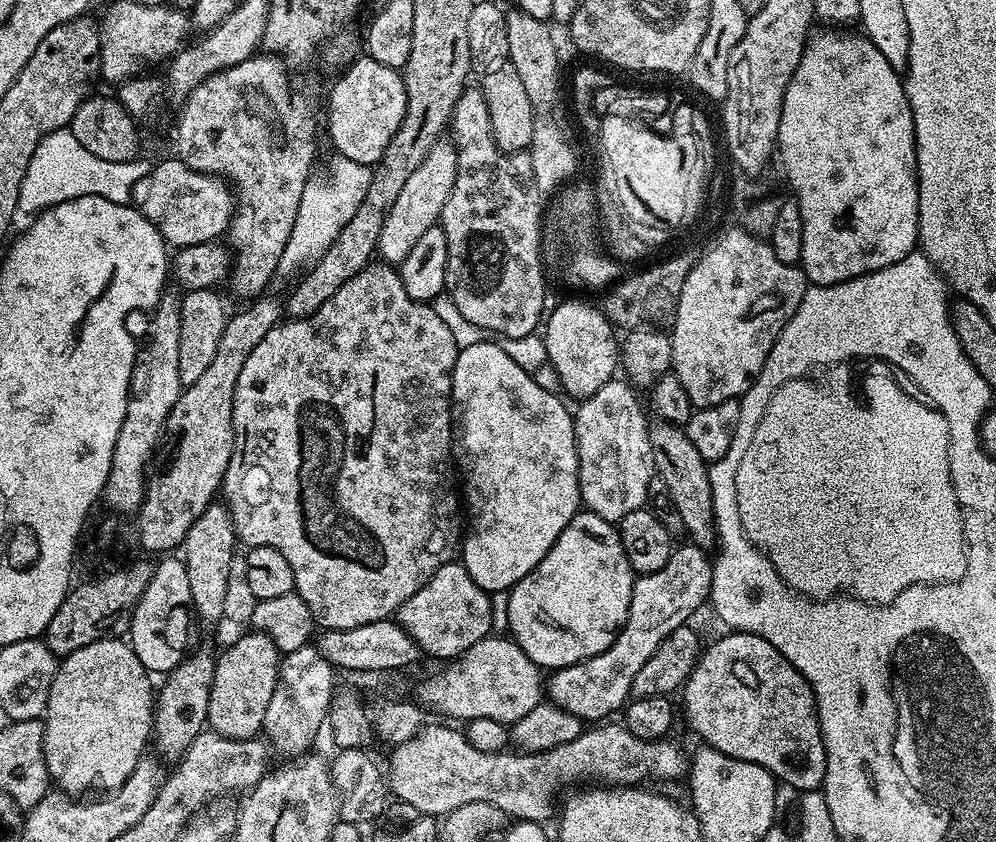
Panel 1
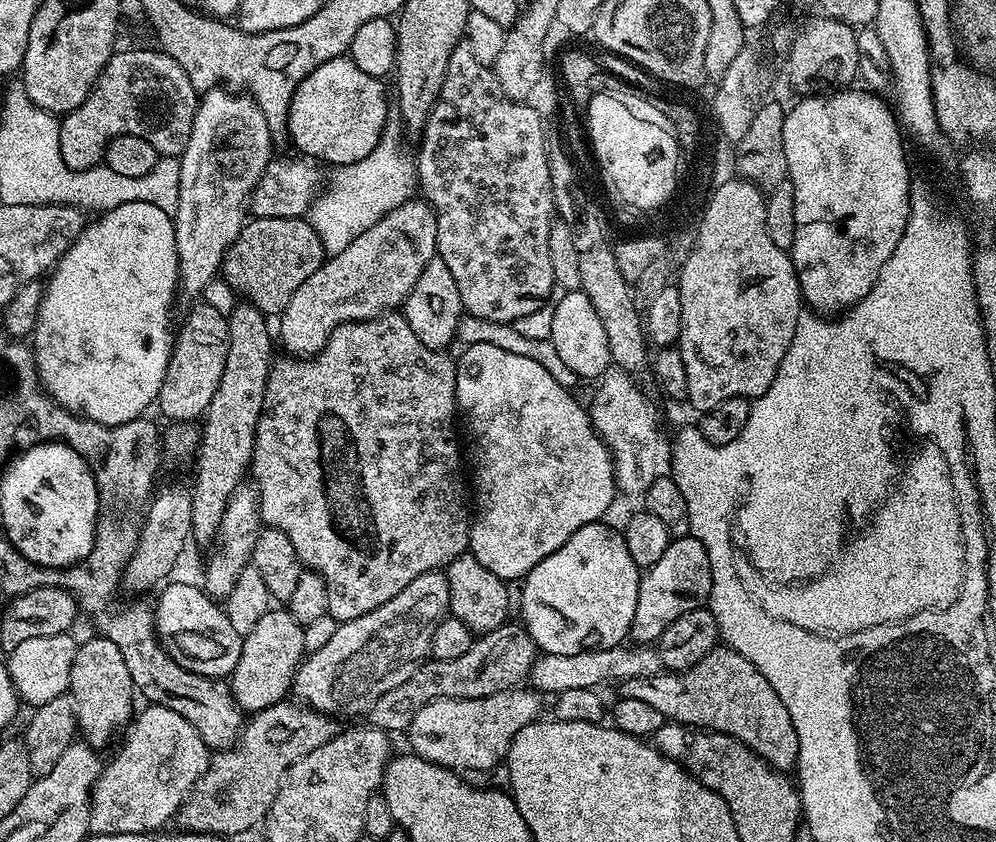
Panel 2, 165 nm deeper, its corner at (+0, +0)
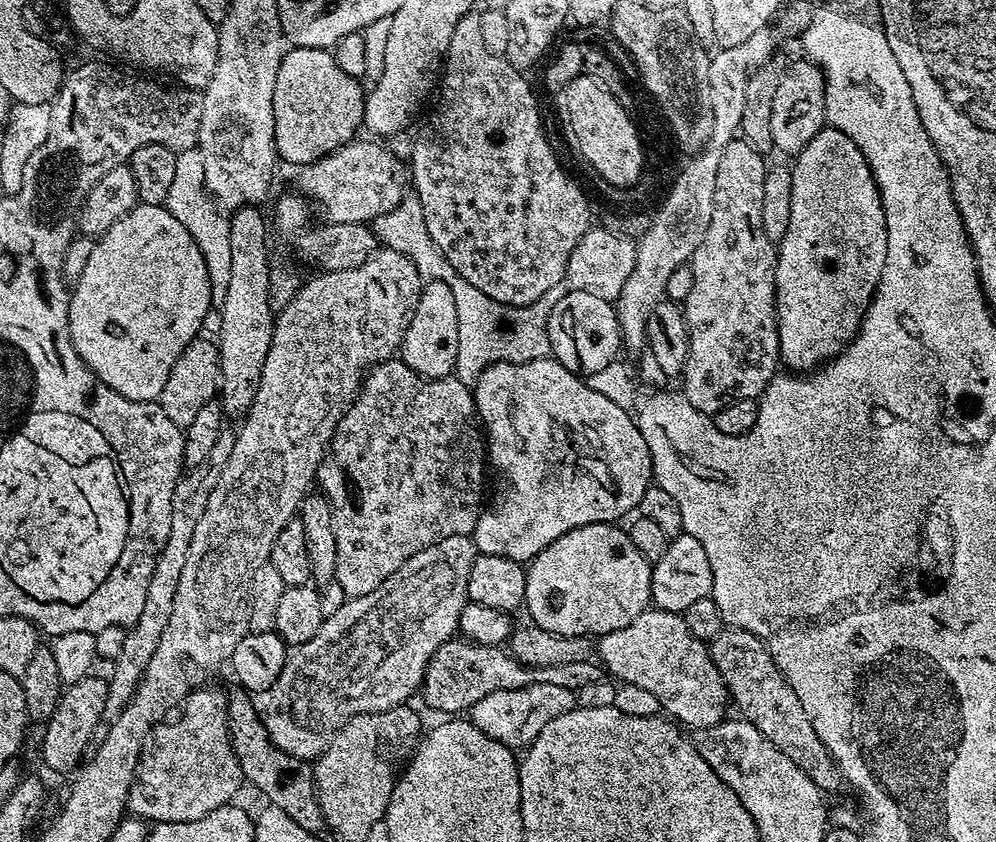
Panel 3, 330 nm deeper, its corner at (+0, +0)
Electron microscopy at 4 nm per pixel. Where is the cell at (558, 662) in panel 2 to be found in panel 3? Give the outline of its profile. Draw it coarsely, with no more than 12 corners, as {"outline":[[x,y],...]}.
{"outline":[[645,608],[599,637],[617,681],[673,721],[720,723],[728,687],[681,613]]}

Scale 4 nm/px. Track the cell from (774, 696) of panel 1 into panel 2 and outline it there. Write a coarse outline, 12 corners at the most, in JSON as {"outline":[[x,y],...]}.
{"outline":[[733,648],[621,680],[669,721],[738,738],[795,769],[798,734],[774,686]]}

